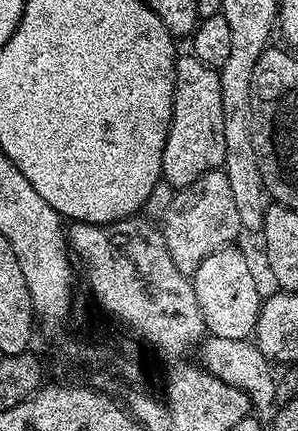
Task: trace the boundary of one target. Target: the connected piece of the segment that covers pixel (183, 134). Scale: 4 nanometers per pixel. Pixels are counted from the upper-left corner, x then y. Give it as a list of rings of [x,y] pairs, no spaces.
[[[191,53],[181,54],[176,61],[176,84],[172,124],[166,137],[166,149],[162,153],[163,182],[172,188],[188,187],[198,177],[223,168],[226,157],[226,133],[222,130],[222,85],[220,72],[215,67],[198,61]]]

